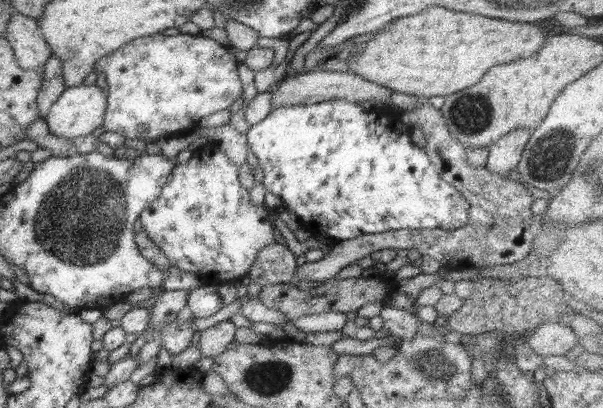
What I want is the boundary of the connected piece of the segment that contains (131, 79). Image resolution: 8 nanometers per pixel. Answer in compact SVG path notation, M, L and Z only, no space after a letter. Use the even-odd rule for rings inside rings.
M180 33L171 37L171 35L156 34L133 39L118 51L103 56L94 65L95 73L103 73L109 86L102 126L107 132L119 133L126 138L149 140L163 137L163 127L159 125L165 119L173 119L179 123L187 120L198 123L207 115L229 108L240 97L243 87L237 72L238 64L231 54L230 47L220 45L217 41L201 35ZM141 125L149 125L149 129L140 133Z

